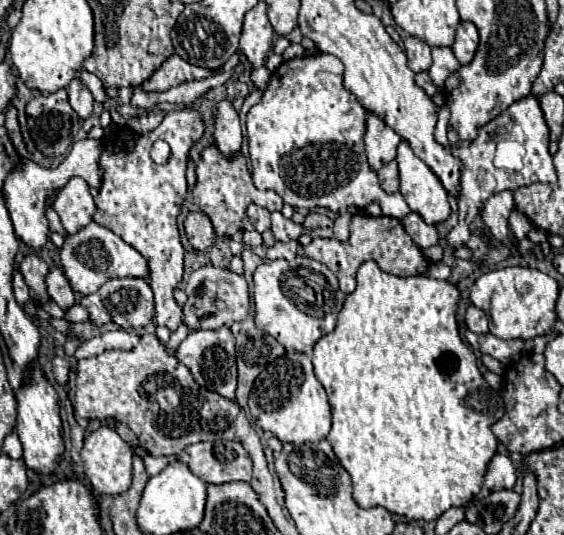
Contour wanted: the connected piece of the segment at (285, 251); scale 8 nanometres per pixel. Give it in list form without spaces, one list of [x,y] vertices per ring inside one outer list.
[[[276,242],[276,246],[268,248],[266,260],[278,260],[278,258],[286,258],[286,260],[294,260],[296,258],[296,242]]]

